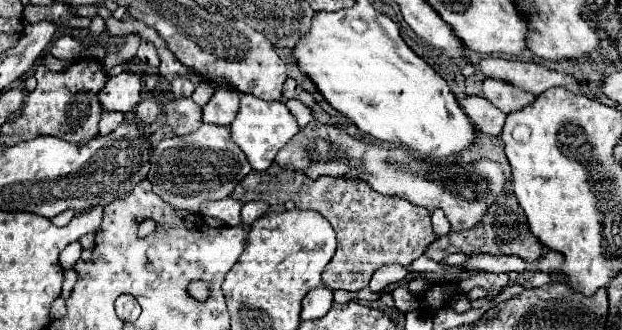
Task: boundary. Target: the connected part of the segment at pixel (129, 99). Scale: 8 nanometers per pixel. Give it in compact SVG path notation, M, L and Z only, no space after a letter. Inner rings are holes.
M125 71L117 77L109 77L105 89L101 89L101 105L107 111L133 111L141 101L141 77L139 73Z

